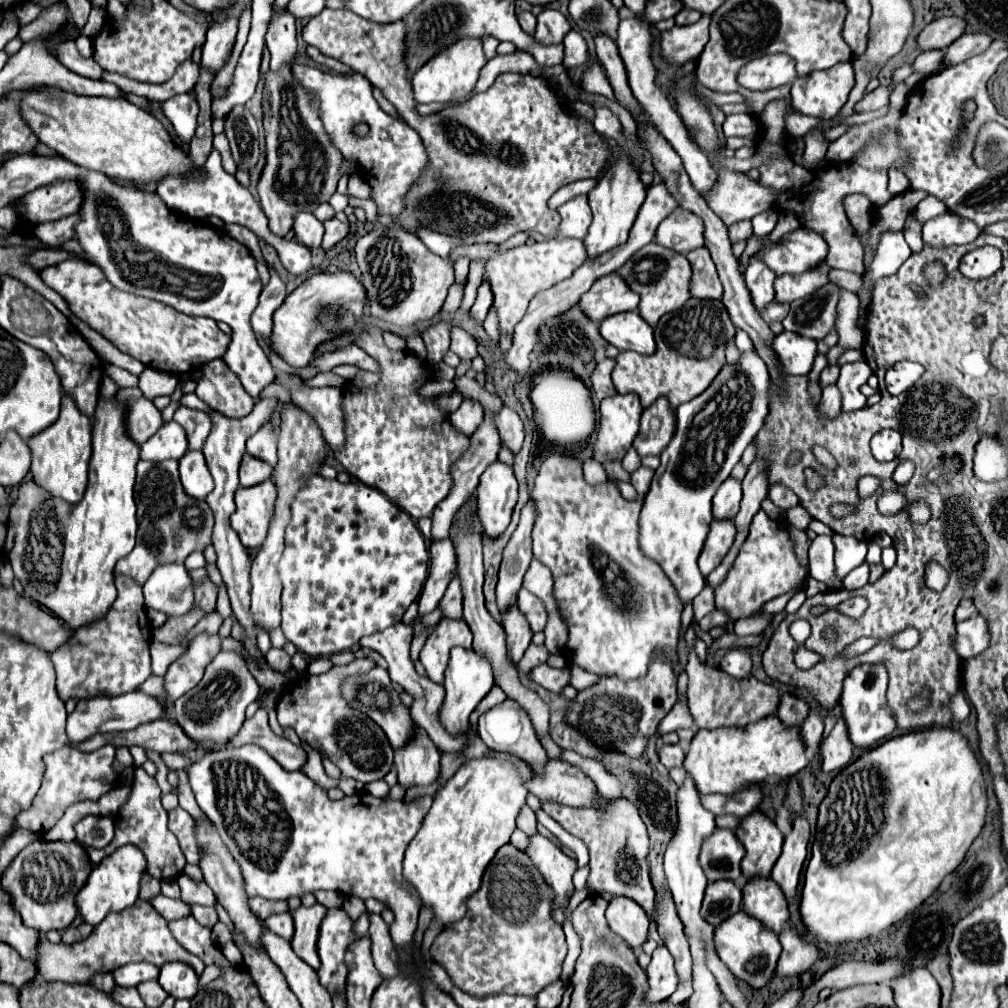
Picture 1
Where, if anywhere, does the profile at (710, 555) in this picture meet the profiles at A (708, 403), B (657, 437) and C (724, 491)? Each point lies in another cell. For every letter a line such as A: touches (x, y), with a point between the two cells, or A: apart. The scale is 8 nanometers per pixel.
A: touches (702, 549)
B: apart
C: touches (721, 520)

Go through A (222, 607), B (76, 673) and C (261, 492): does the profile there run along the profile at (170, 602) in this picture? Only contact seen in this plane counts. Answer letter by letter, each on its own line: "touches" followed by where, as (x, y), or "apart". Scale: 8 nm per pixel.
A: apart
B: touches (144, 597)
C: apart

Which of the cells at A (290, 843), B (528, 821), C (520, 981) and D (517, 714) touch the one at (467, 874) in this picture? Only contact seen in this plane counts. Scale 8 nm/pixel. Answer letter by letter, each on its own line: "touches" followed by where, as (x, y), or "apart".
A: touches (409, 844)
B: touches (518, 813)
C: touches (478, 889)
D: touches (512, 754)

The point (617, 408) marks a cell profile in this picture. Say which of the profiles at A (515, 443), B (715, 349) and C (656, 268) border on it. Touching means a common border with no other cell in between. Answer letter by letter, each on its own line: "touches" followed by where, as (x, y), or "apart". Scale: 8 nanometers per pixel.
A: apart
B: touches (636, 394)
C: apart

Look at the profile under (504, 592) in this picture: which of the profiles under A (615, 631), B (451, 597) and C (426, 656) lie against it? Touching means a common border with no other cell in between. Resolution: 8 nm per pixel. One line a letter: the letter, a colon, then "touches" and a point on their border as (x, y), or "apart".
A: touches (532, 527)
B: apart
C: apart

